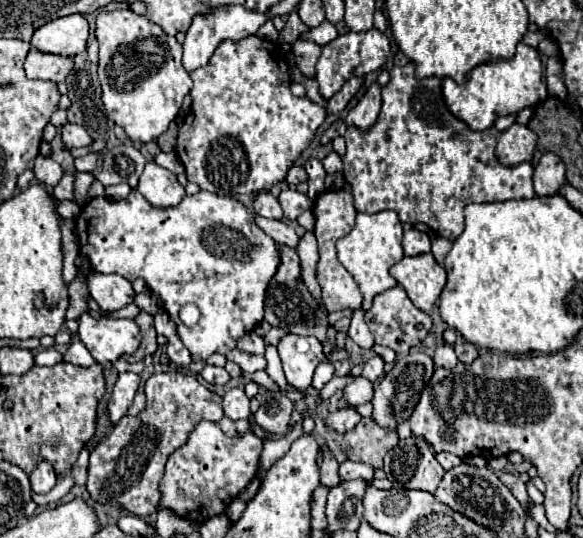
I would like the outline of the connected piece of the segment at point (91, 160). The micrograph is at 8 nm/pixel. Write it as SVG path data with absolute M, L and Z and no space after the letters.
M89 153L89 155L85 155L85 157L77 157L77 159L75 159L75 169L77 169L77 171L93 173L95 165L97 165L97 155L95 155L95 153Z

